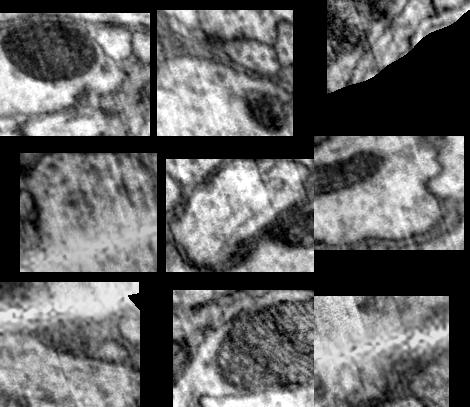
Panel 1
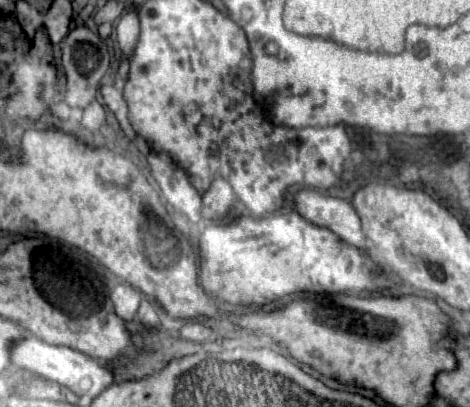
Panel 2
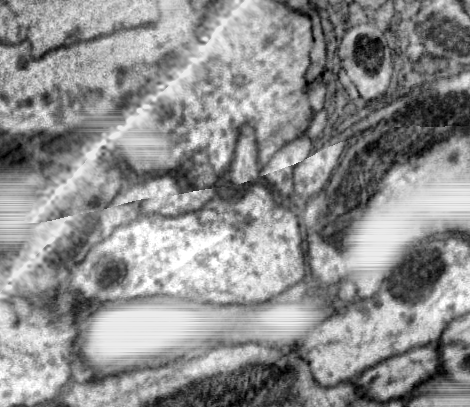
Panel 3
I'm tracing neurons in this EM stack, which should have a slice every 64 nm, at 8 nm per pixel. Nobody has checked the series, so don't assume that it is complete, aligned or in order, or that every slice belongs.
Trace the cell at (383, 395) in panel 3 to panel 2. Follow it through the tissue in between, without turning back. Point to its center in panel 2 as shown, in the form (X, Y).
(85, 377)

